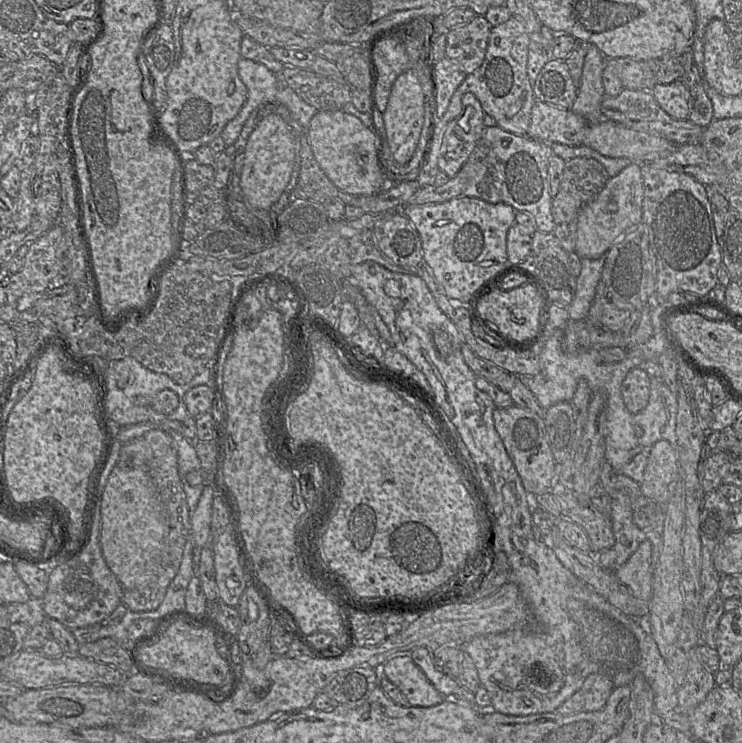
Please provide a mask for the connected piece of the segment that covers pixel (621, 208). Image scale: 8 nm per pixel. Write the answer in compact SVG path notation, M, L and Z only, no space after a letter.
M632 163L618 175L609 178L600 193L579 212L575 251L581 258L598 259L604 257L610 247L631 227L643 220L644 180L641 163Z

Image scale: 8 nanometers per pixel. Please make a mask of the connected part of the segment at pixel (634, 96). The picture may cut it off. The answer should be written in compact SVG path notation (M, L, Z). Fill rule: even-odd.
M624 88L617 96L605 96L601 104L603 119L667 139L675 144L698 144L704 128L689 119L679 120L667 114L657 103L651 91Z

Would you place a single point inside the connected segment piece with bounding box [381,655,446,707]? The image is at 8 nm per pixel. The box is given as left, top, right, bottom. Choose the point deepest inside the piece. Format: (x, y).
(401, 670)

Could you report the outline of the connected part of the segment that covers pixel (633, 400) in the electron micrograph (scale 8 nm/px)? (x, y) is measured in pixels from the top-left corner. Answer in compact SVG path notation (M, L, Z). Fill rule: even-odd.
M642 368L628 372L621 386L621 393L627 409L636 414L649 402L651 376Z

